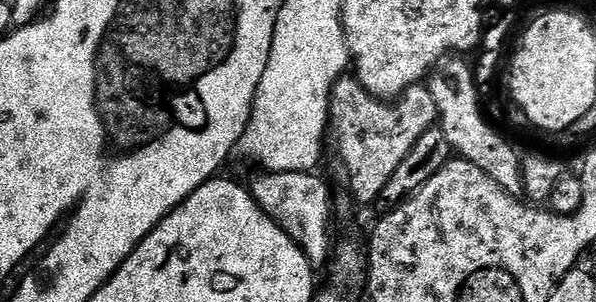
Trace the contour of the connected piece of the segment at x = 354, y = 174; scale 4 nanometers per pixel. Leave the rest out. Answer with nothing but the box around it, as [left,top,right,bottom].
[328,77,438,204]

